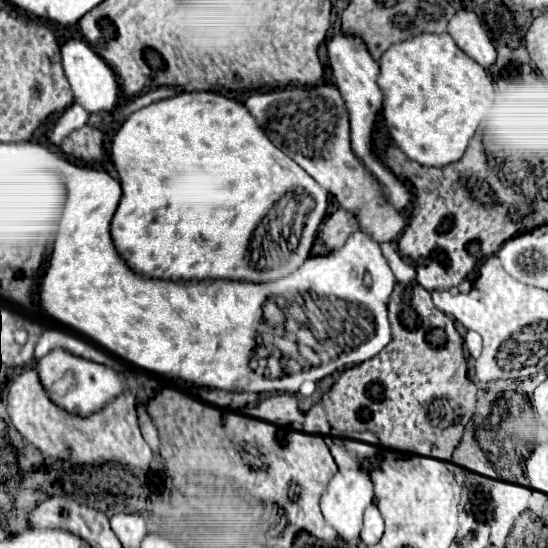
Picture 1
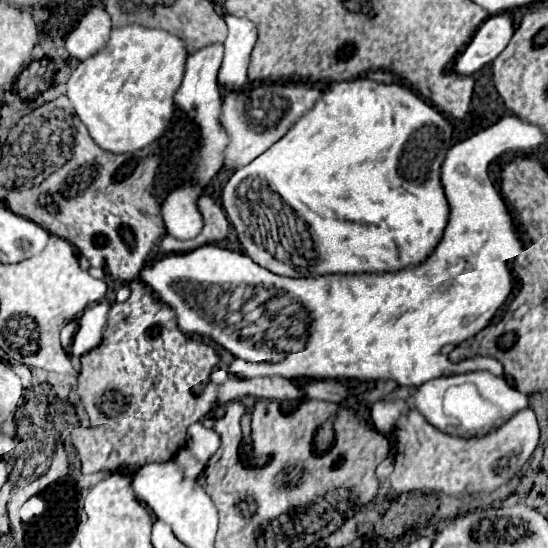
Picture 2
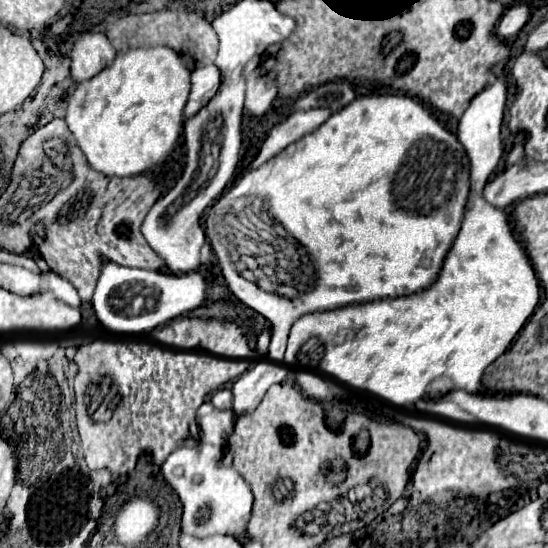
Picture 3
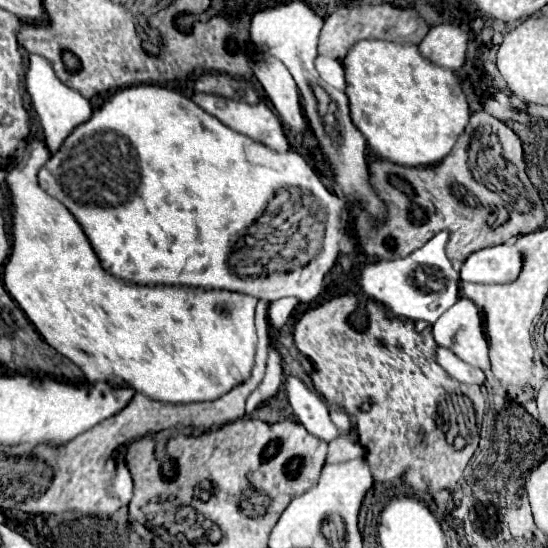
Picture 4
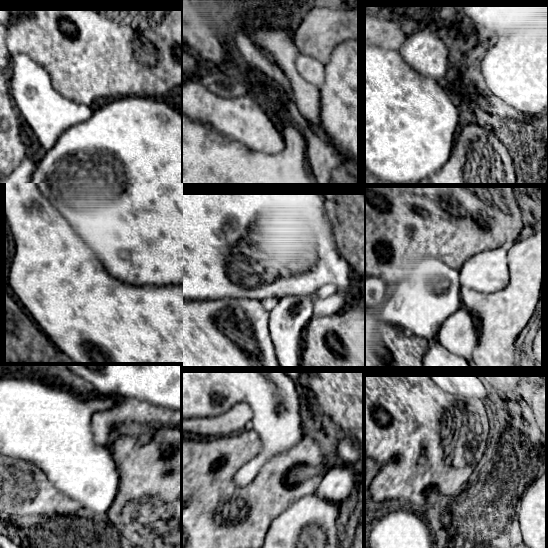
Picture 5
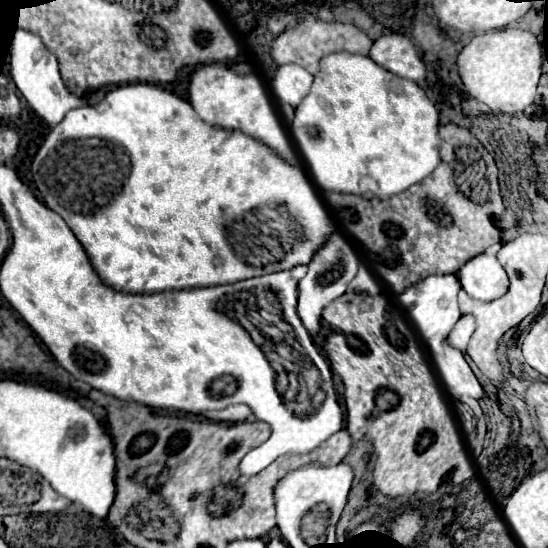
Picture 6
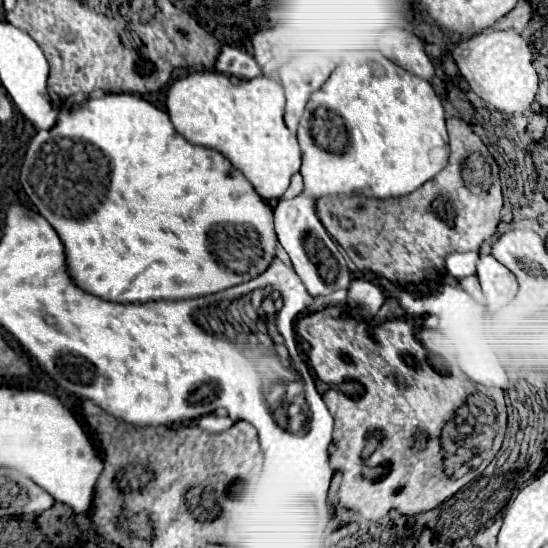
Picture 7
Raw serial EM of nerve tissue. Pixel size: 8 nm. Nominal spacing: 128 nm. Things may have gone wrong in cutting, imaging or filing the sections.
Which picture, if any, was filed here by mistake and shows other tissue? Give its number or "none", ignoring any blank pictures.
none

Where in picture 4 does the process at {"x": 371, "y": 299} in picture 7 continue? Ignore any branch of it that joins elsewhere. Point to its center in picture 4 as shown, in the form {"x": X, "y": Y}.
{"x": 177, "y": 214}

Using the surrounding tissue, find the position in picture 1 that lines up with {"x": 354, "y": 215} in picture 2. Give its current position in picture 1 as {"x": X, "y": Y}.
{"x": 201, "y": 227}

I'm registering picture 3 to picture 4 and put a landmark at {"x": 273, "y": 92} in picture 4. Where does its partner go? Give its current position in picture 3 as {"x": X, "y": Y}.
{"x": 273, "y": 100}

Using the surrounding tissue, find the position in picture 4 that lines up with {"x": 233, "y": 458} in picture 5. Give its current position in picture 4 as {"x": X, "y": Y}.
{"x": 237, "y": 450}

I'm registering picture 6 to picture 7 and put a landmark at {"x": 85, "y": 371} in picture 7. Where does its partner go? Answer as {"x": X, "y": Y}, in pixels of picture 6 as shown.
{"x": 88, "y": 369}

